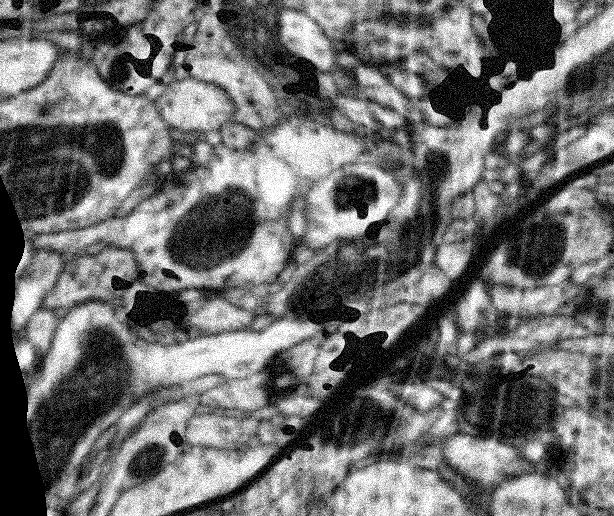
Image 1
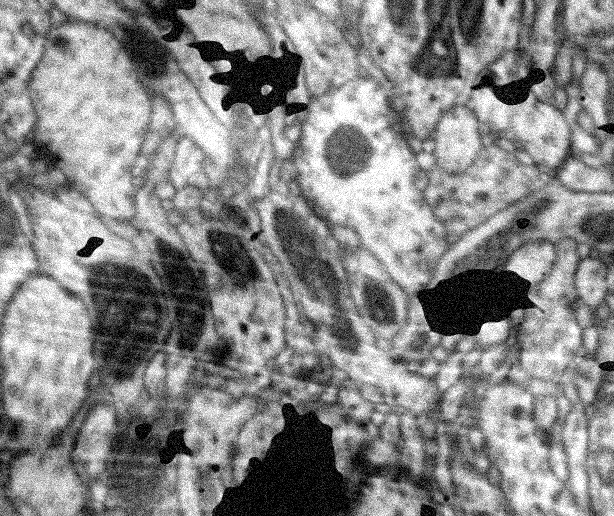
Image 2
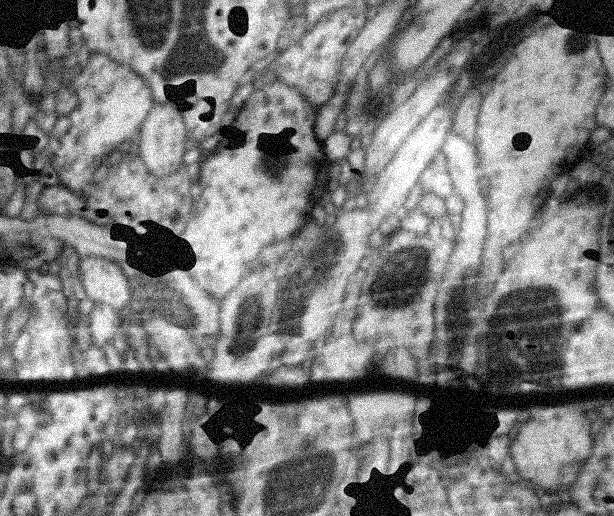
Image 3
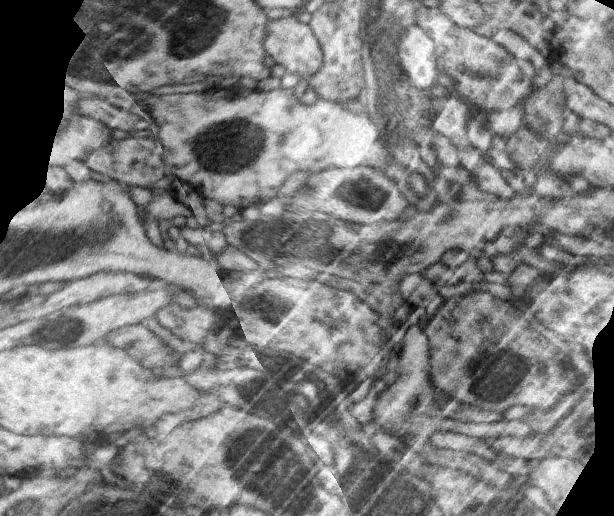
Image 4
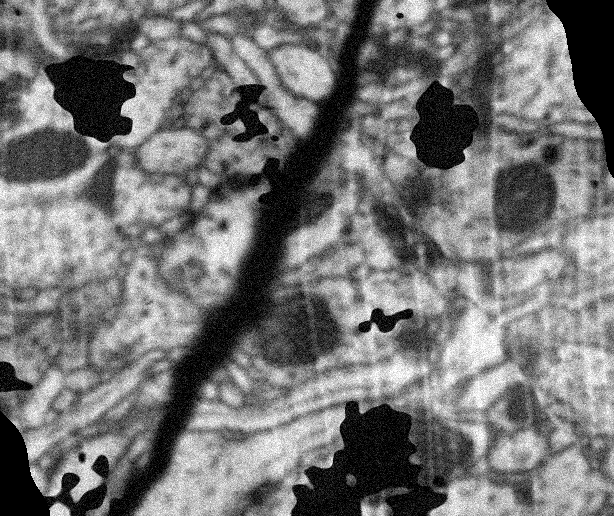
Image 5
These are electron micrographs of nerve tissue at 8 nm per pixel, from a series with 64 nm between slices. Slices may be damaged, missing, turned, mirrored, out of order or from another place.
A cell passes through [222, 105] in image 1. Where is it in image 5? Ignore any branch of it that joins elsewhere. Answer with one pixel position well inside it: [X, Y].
[171, 152]

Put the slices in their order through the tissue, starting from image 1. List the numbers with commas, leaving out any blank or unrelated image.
1, 4, 2, 3, 5

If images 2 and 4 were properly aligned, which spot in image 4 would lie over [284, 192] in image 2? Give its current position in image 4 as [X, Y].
[227, 221]

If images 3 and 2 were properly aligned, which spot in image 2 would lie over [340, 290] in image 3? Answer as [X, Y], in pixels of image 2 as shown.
[291, 279]

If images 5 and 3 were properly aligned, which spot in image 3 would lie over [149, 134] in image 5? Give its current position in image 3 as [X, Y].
[143, 114]

